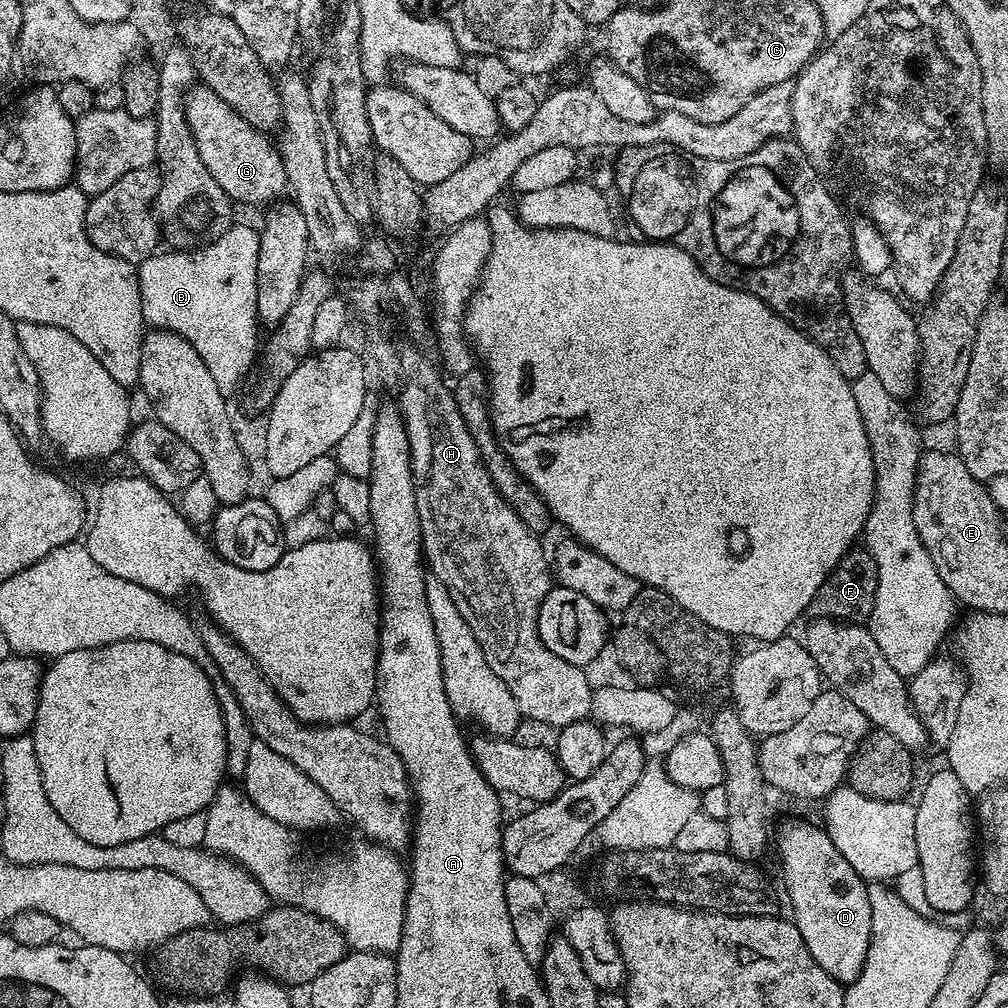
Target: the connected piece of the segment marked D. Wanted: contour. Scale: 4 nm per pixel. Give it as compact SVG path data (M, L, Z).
M790 822L783 826L780 836L778 838L778 856L780 858L780 866L782 868L782 876L784 878L784 886L788 892L788 898L792 906L792 921L796 934L802 938L801 943L811 955L817 964L822 967L822 970L826 971L826 974L830 974L836 981L849 984L856 980L857 973L863 968L863 964L866 960L866 954L869 948L869 940L871 938L871 922L872 916L870 914L870 900L867 883L858 875L857 871L850 866L850 862L846 862L846 858L838 852L838 848L834 846L834 842L829 838L828 832L819 825L814 826L806 822Z

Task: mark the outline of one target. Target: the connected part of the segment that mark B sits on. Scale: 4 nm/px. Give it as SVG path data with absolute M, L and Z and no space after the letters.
M236 222L226 230L226 234L208 244L191 250L160 250L138 266L143 319L153 329L176 332L190 341L225 398L231 397L231 392L235 390L240 380L240 368L246 367L251 360L253 363L258 354L256 279L259 245L259 231L248 224Z

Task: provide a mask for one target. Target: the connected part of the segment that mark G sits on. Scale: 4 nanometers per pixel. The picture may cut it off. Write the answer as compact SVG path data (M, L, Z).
M193 86L183 93L182 103L184 105L184 117L190 126L190 134L194 138L194 146L198 146L198 158L202 158L202 166L206 166L206 170L210 170L210 178L214 178L214 182L218 182L218 186L222 186L222 190L228 199L240 204L264 204L268 206L273 203L274 198L280 198L285 195L288 188L288 179L286 178L286 170L282 166L282 158L280 157L280 149L275 143L272 144L265 133L260 132L257 128L252 128L244 118L242 118L234 110L230 110L230 106L226 106L226 102L222 102L222 98L218 98L218 94L214 94L214 90L203 86Z

